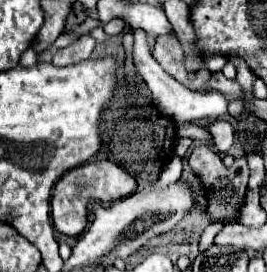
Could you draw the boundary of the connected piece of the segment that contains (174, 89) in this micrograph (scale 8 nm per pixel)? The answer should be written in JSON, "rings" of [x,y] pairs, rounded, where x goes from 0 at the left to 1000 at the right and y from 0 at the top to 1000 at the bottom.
{"rings":[[[506,110],[498,132],[506,132],[506,169],[498,169],[498,228],[506,228],[506,250],[536,279],[536,294],[551,301],[581,390],[618,426],[640,426],[655,449],[730,449],[730,441],[805,441],[805,434],[850,419],[850,375],[843,375],[835,353],[820,353],[820,338],[760,346],[760,338],[730,338],[730,331],[708,331],[700,316],[670,309],[566,206],[566,191],[551,176],[551,154],[543,154],[543,132],[551,125],[536,110]]]}

